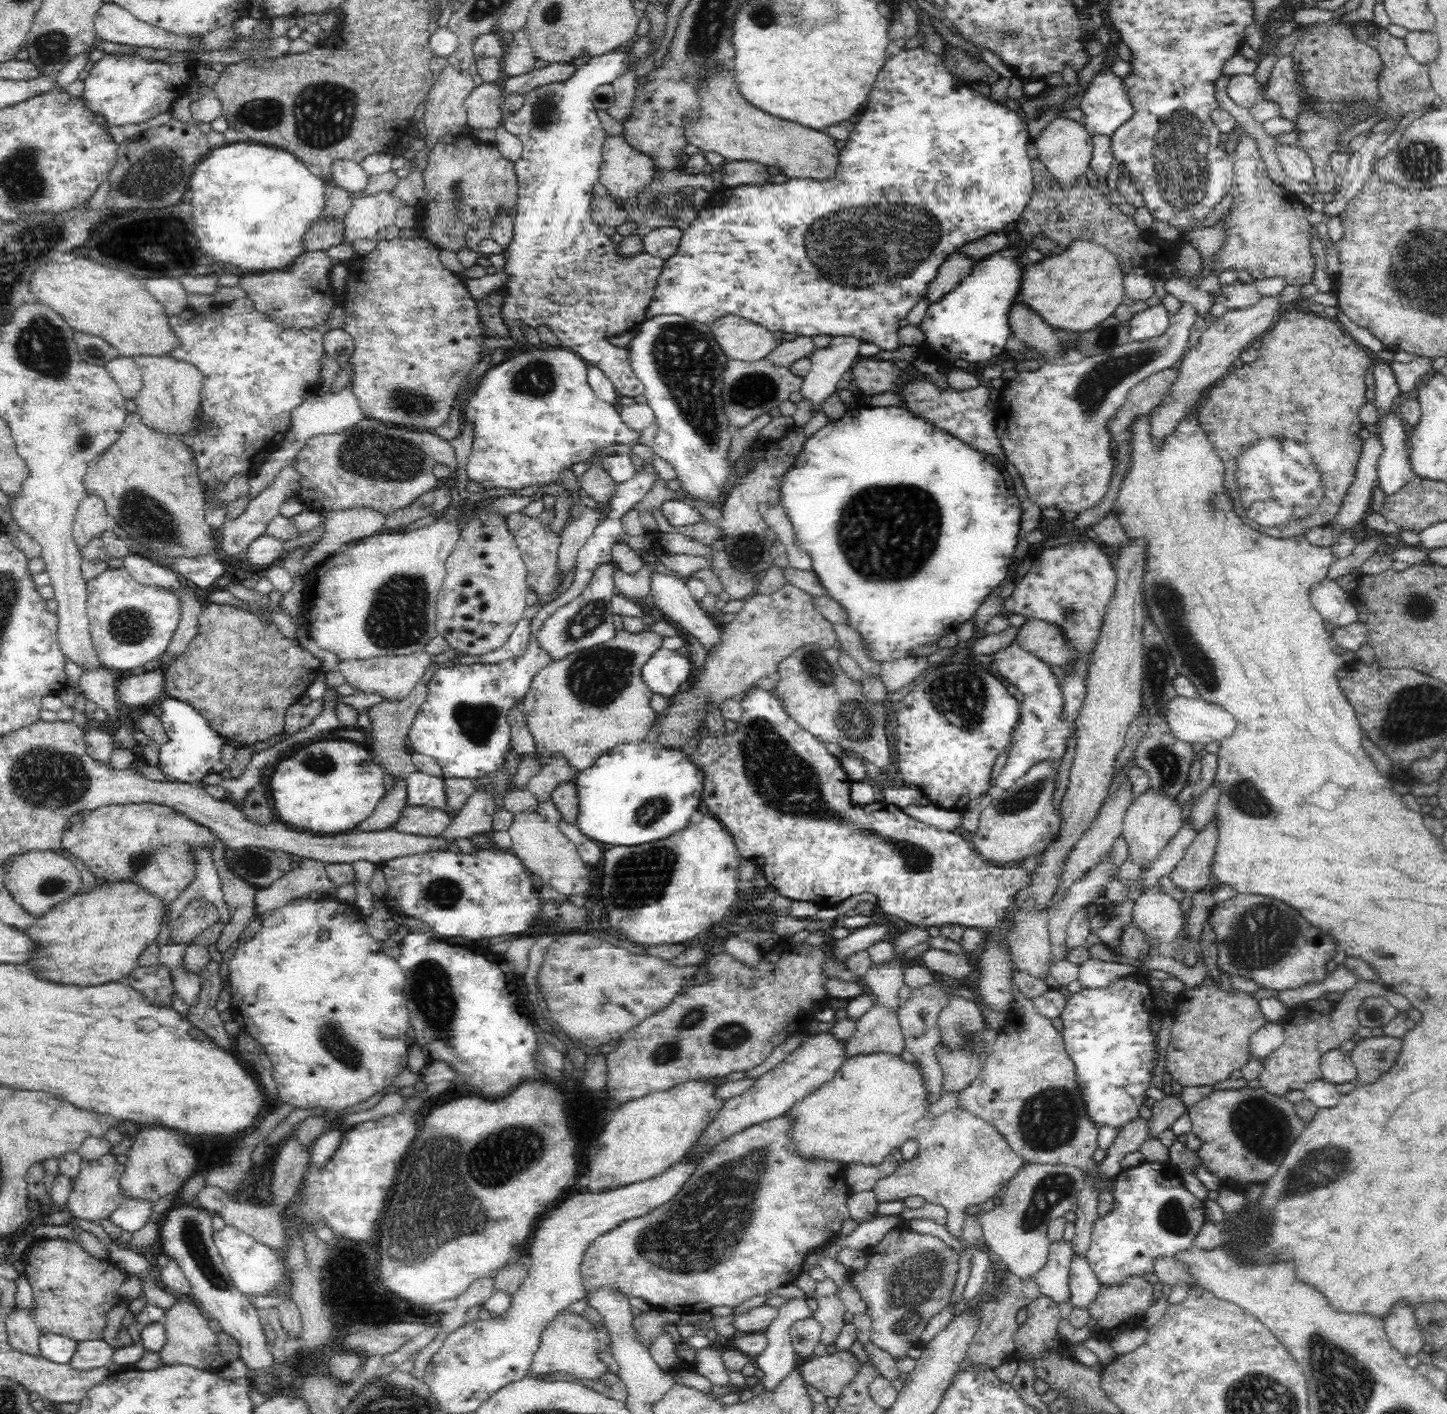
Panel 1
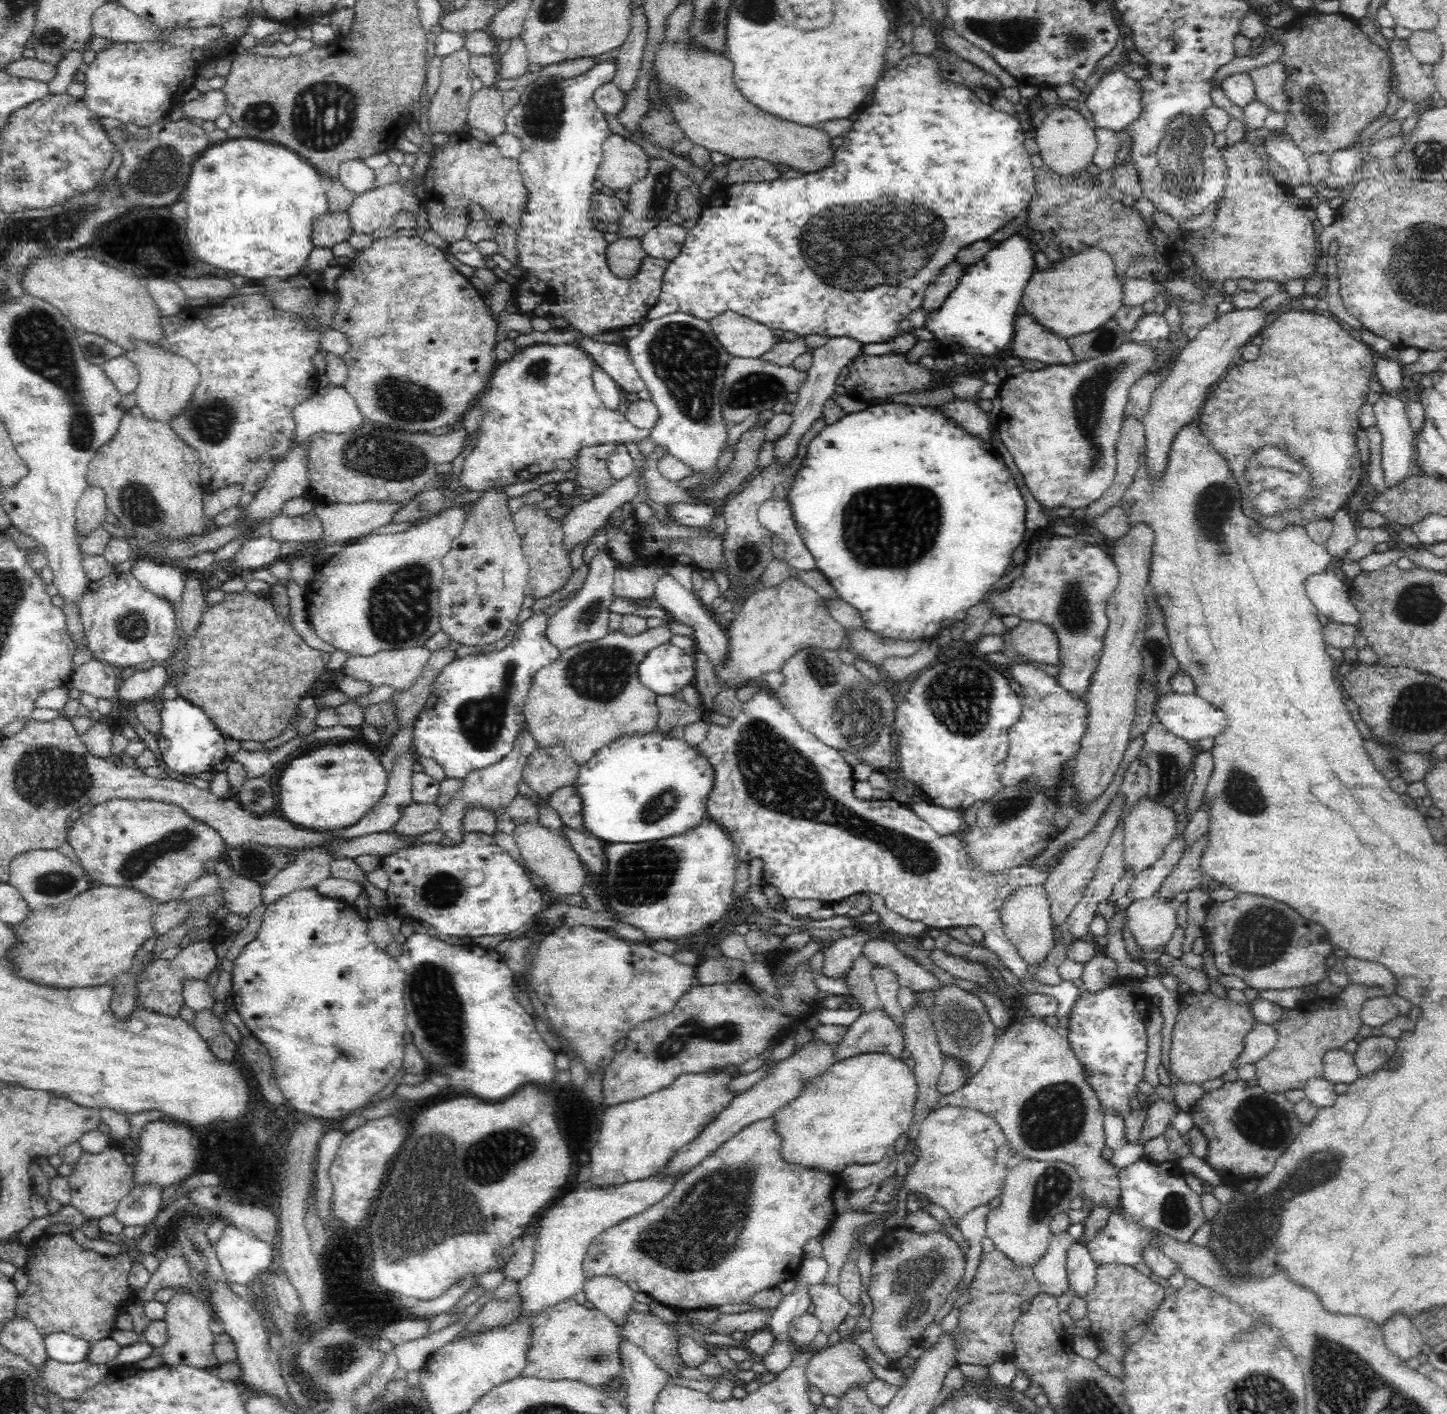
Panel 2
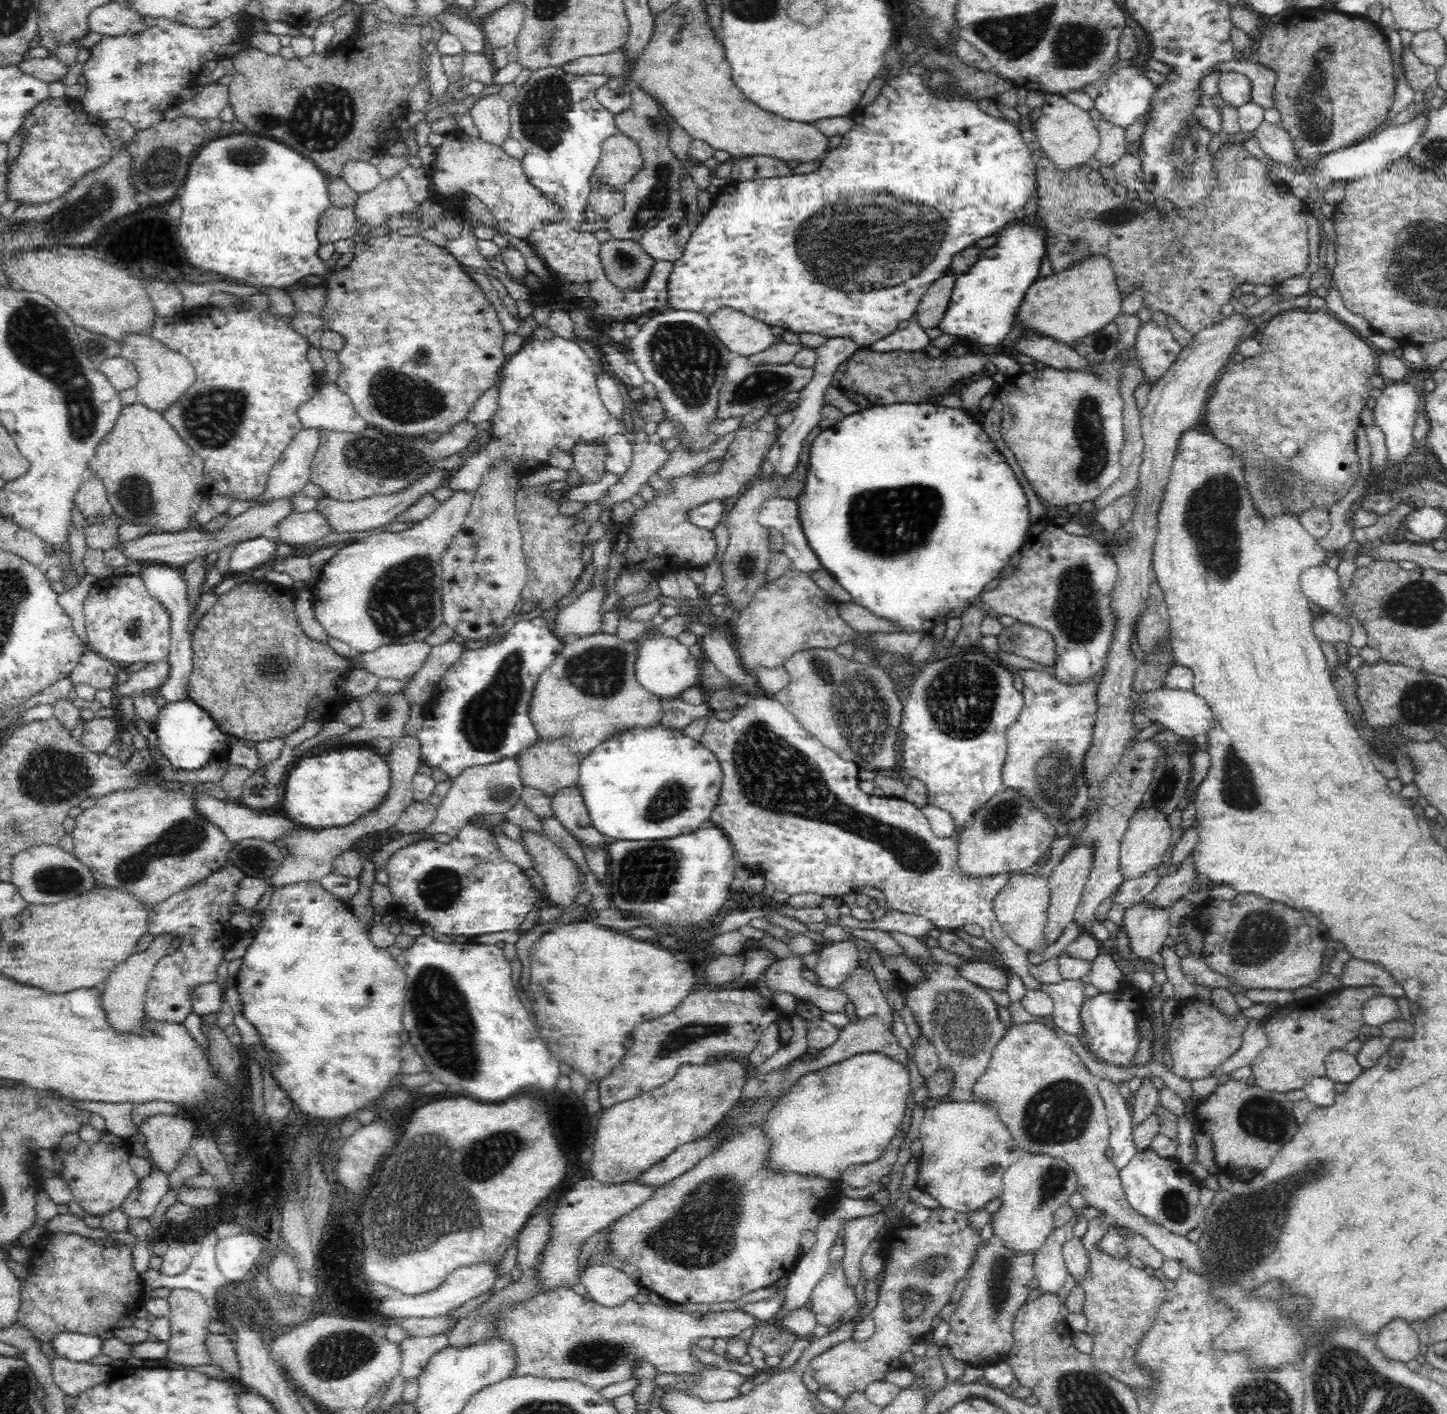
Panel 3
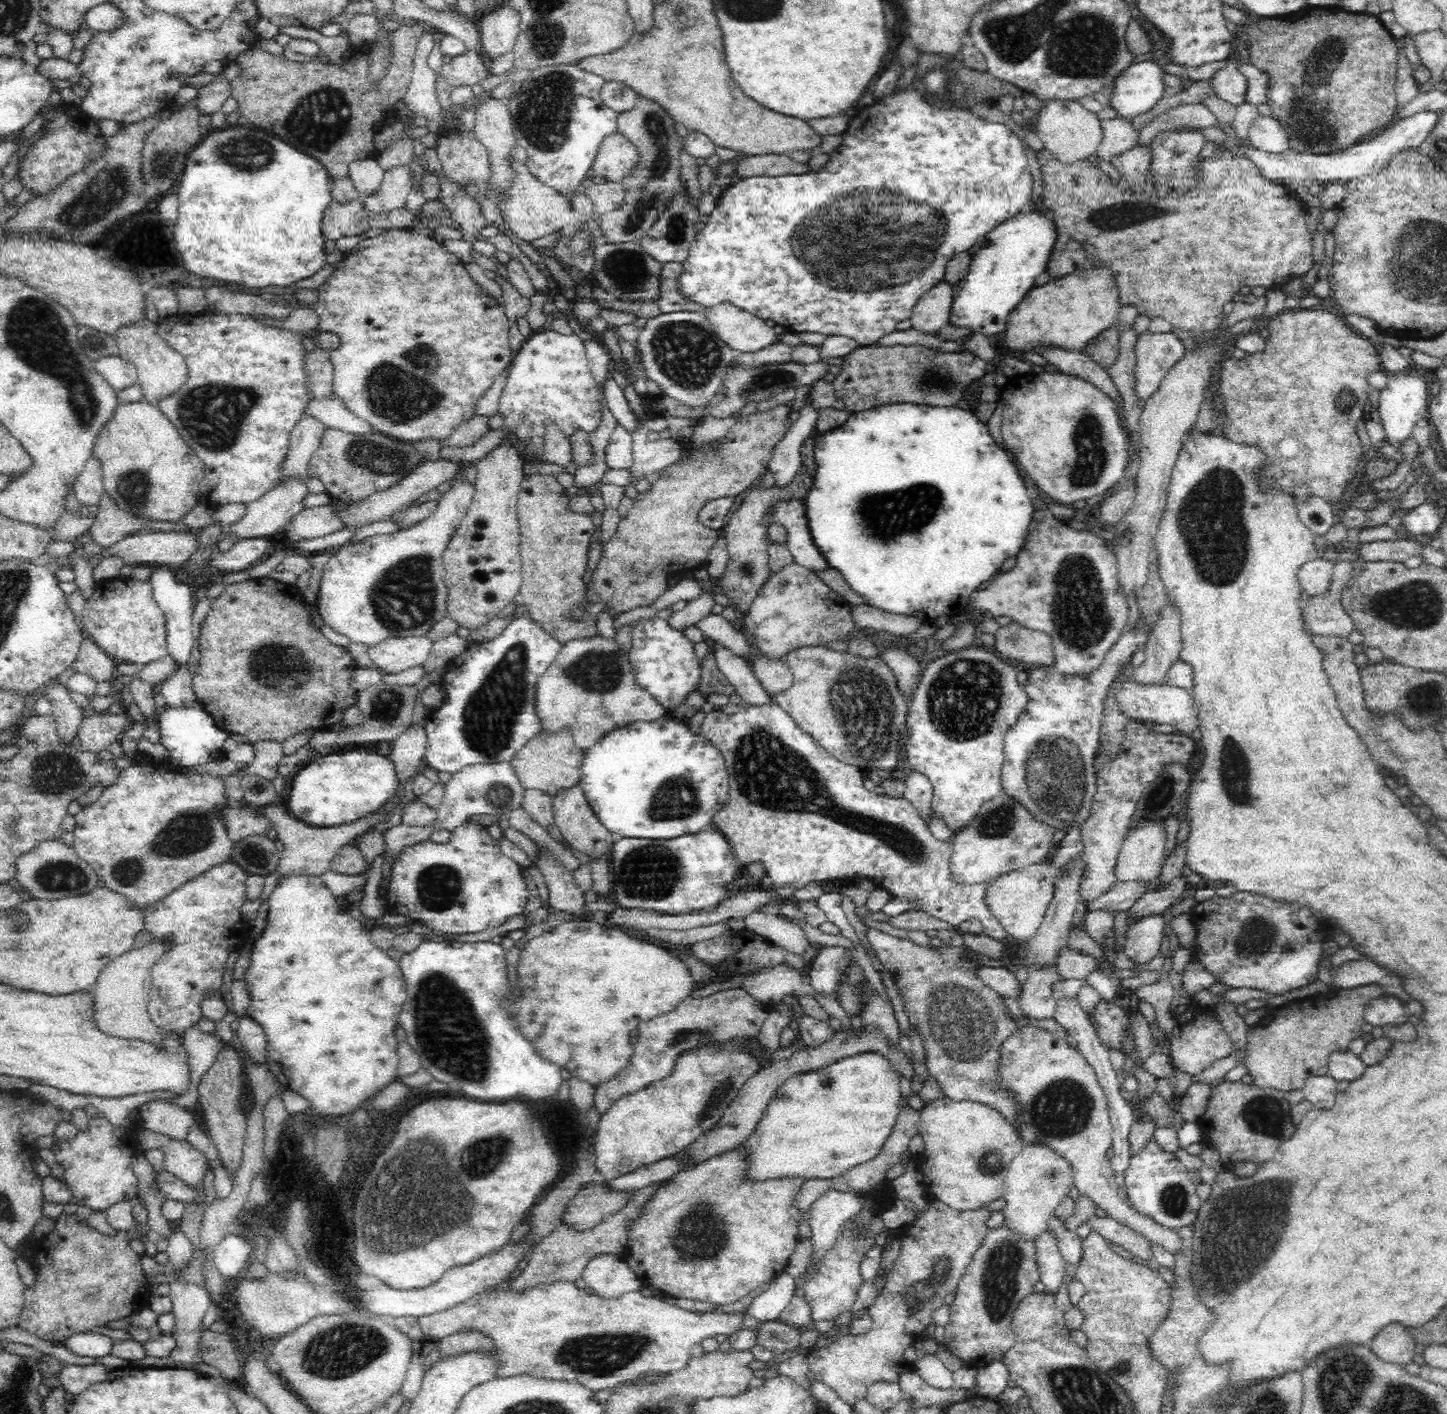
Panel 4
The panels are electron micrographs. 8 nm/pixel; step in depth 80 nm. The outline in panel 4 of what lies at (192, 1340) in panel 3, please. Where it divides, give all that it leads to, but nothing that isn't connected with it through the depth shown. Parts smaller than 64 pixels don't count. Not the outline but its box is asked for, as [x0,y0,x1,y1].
[168,1281,210,1365]

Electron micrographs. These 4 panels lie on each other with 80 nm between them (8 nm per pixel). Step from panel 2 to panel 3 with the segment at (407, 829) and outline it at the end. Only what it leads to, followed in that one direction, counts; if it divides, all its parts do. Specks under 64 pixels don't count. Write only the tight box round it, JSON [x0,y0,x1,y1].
[394,800,437,834]

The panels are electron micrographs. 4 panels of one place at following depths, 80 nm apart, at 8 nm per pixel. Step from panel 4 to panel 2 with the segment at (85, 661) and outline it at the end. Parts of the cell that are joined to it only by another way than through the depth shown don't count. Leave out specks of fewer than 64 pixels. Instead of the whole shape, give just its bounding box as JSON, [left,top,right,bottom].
[68,658,120,703]

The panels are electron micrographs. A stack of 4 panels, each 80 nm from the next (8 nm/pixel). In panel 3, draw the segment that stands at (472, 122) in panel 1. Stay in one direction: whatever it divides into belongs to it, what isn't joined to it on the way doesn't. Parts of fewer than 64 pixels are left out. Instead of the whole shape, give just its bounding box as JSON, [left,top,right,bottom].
[469,93,510,146]

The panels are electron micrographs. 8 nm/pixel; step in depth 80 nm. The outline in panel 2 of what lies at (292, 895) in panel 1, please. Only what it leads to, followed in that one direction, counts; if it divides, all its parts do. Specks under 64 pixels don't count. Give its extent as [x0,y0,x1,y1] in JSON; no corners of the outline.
[260,850,332,908]

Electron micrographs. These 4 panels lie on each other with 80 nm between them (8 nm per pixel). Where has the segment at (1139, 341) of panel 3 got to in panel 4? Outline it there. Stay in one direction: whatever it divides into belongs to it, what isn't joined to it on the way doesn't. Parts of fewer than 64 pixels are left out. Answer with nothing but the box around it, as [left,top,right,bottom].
[1135,332,1185,399]

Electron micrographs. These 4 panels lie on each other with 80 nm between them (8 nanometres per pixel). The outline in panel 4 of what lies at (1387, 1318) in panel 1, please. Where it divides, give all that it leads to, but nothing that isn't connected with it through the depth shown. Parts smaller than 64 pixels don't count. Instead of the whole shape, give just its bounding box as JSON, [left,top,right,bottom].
[1371,1323,1415,1366]

